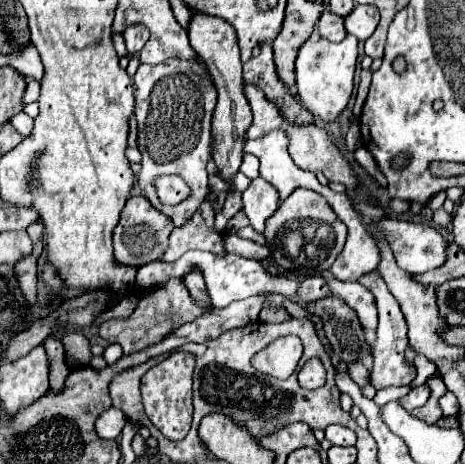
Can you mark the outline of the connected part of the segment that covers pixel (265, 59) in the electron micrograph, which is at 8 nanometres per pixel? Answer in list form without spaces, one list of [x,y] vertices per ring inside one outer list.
[[[263,42],[261,52],[257,58],[251,58],[247,64],[243,64],[243,78],[247,84],[255,84],[259,90],[265,92],[267,100],[273,100],[273,104],[279,108],[281,116],[297,126],[313,124],[313,116],[299,106],[295,96],[291,94],[291,88],[283,84],[277,76],[277,68],[273,62],[273,48],[271,42]]]

